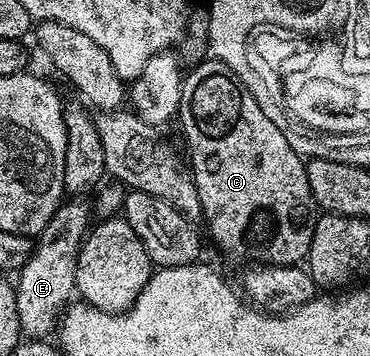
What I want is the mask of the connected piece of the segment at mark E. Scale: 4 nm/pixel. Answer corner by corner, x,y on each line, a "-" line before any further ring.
82,197
63,202
48,221
45,234
54,236
51,239
43,238
43,243
39,242
35,246
32,257
16,275
16,313
20,317
23,336
46,337
50,330
50,334
55,330
64,308
71,302
70,294
75,294
78,254
91,226
92,207

